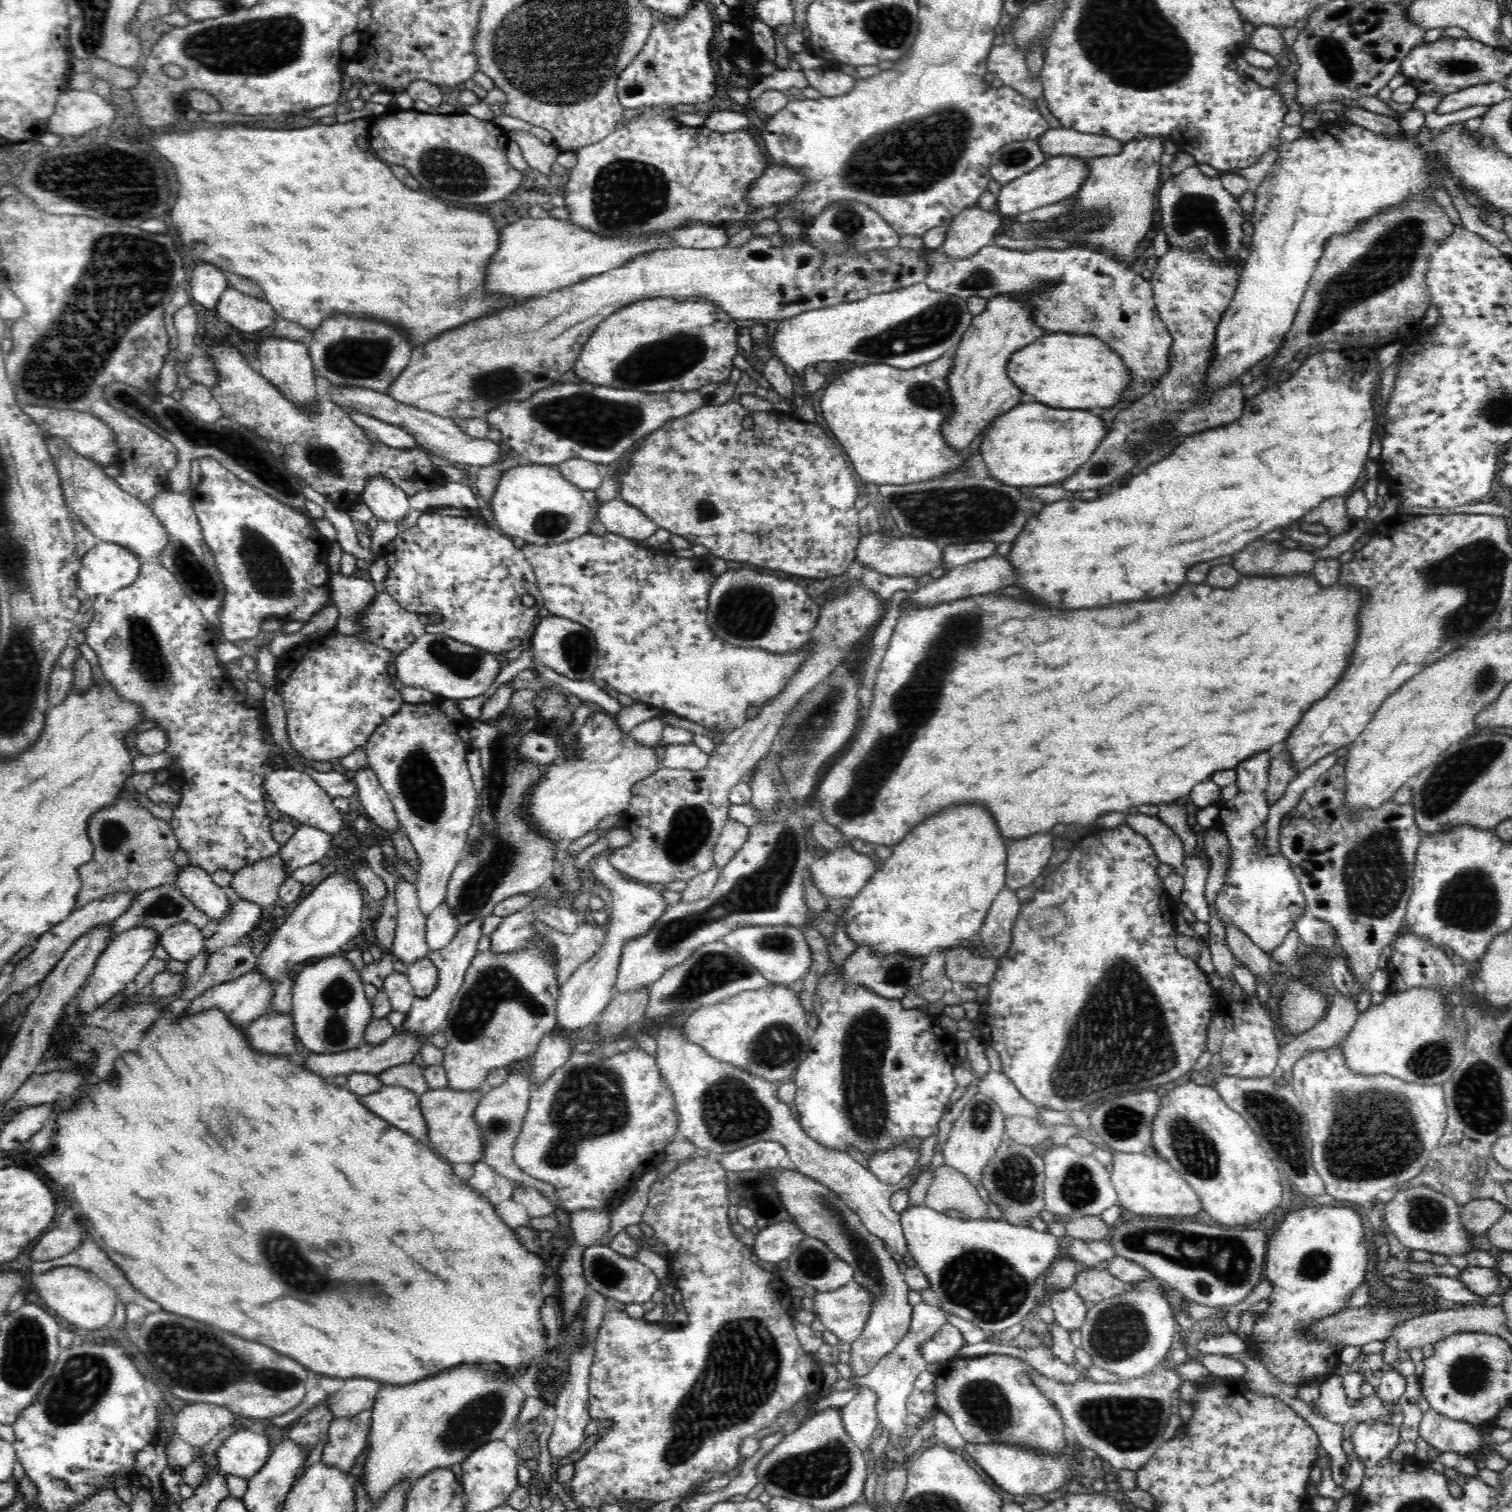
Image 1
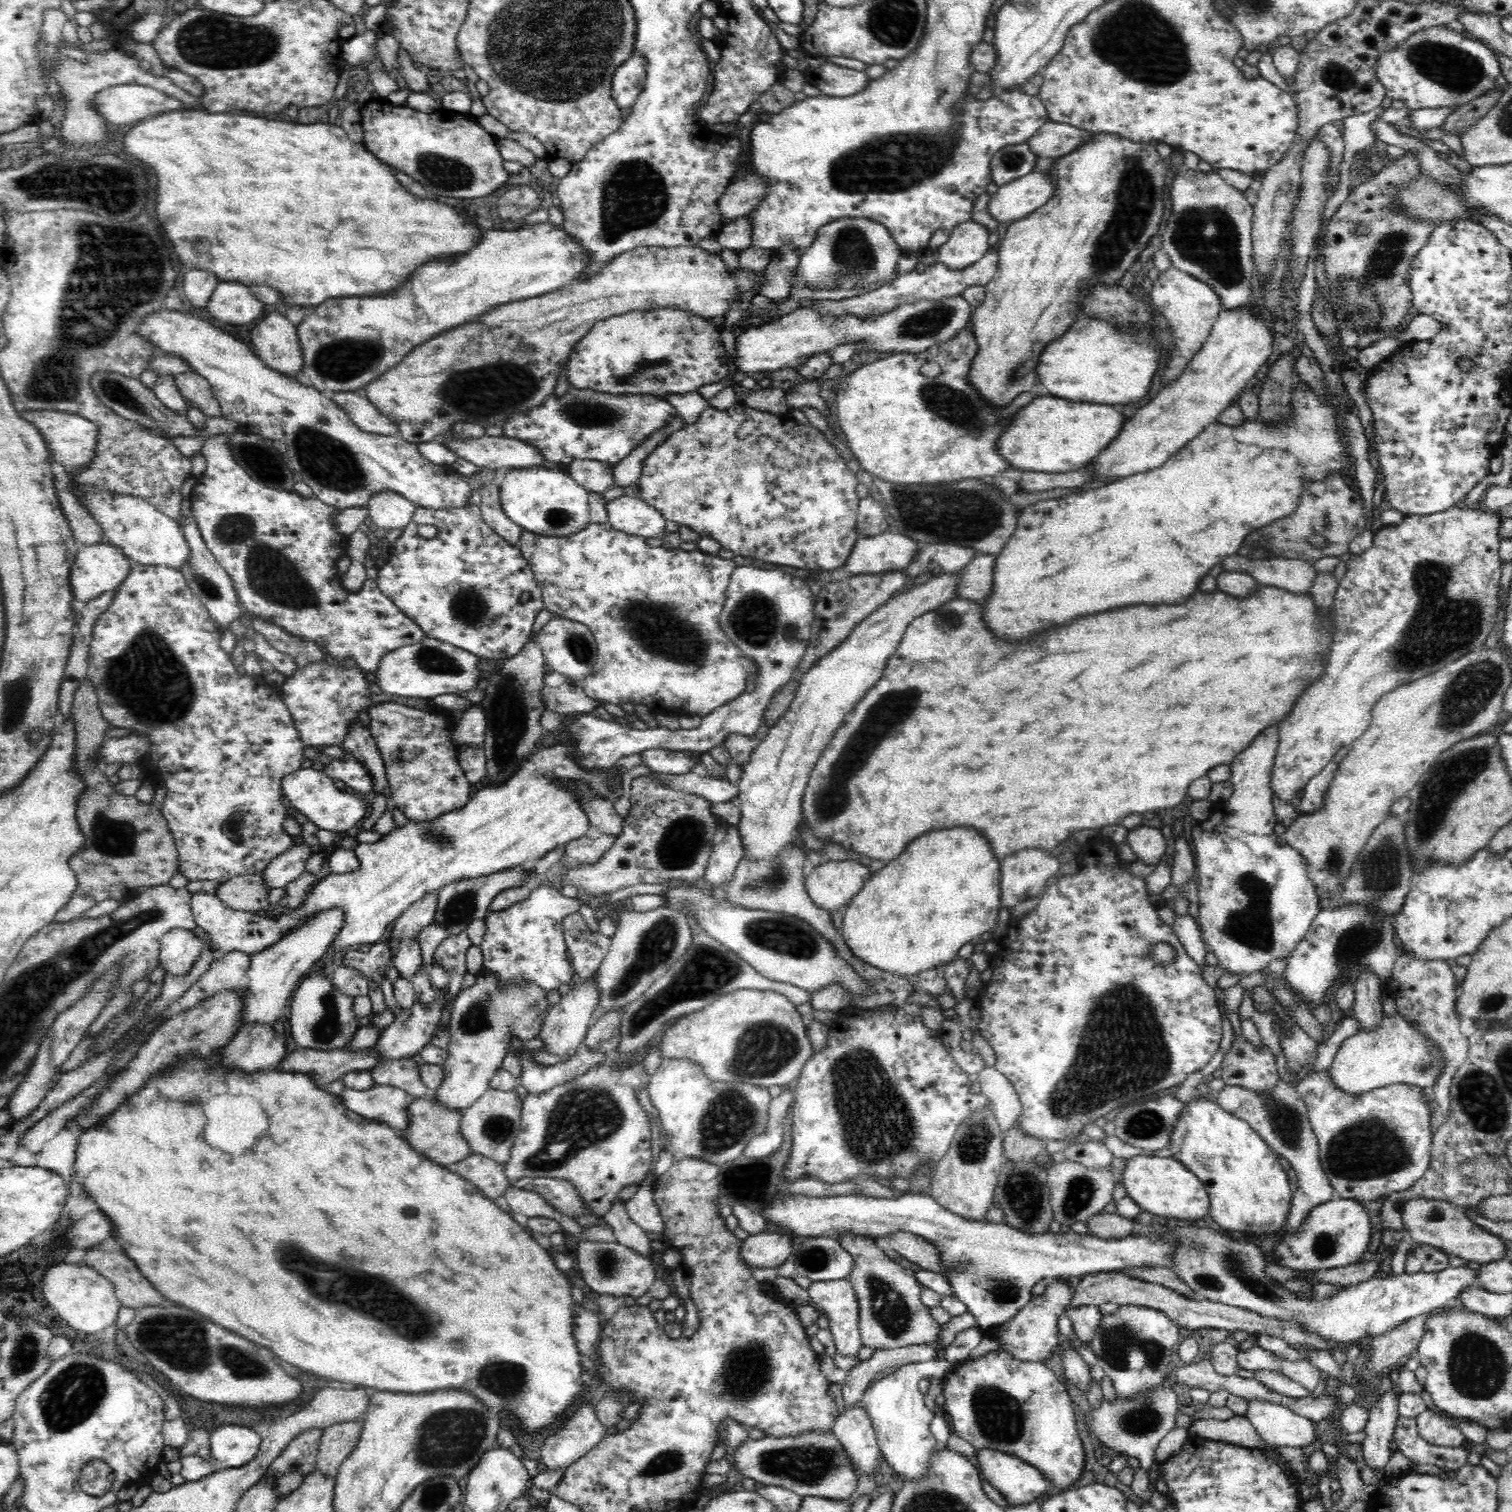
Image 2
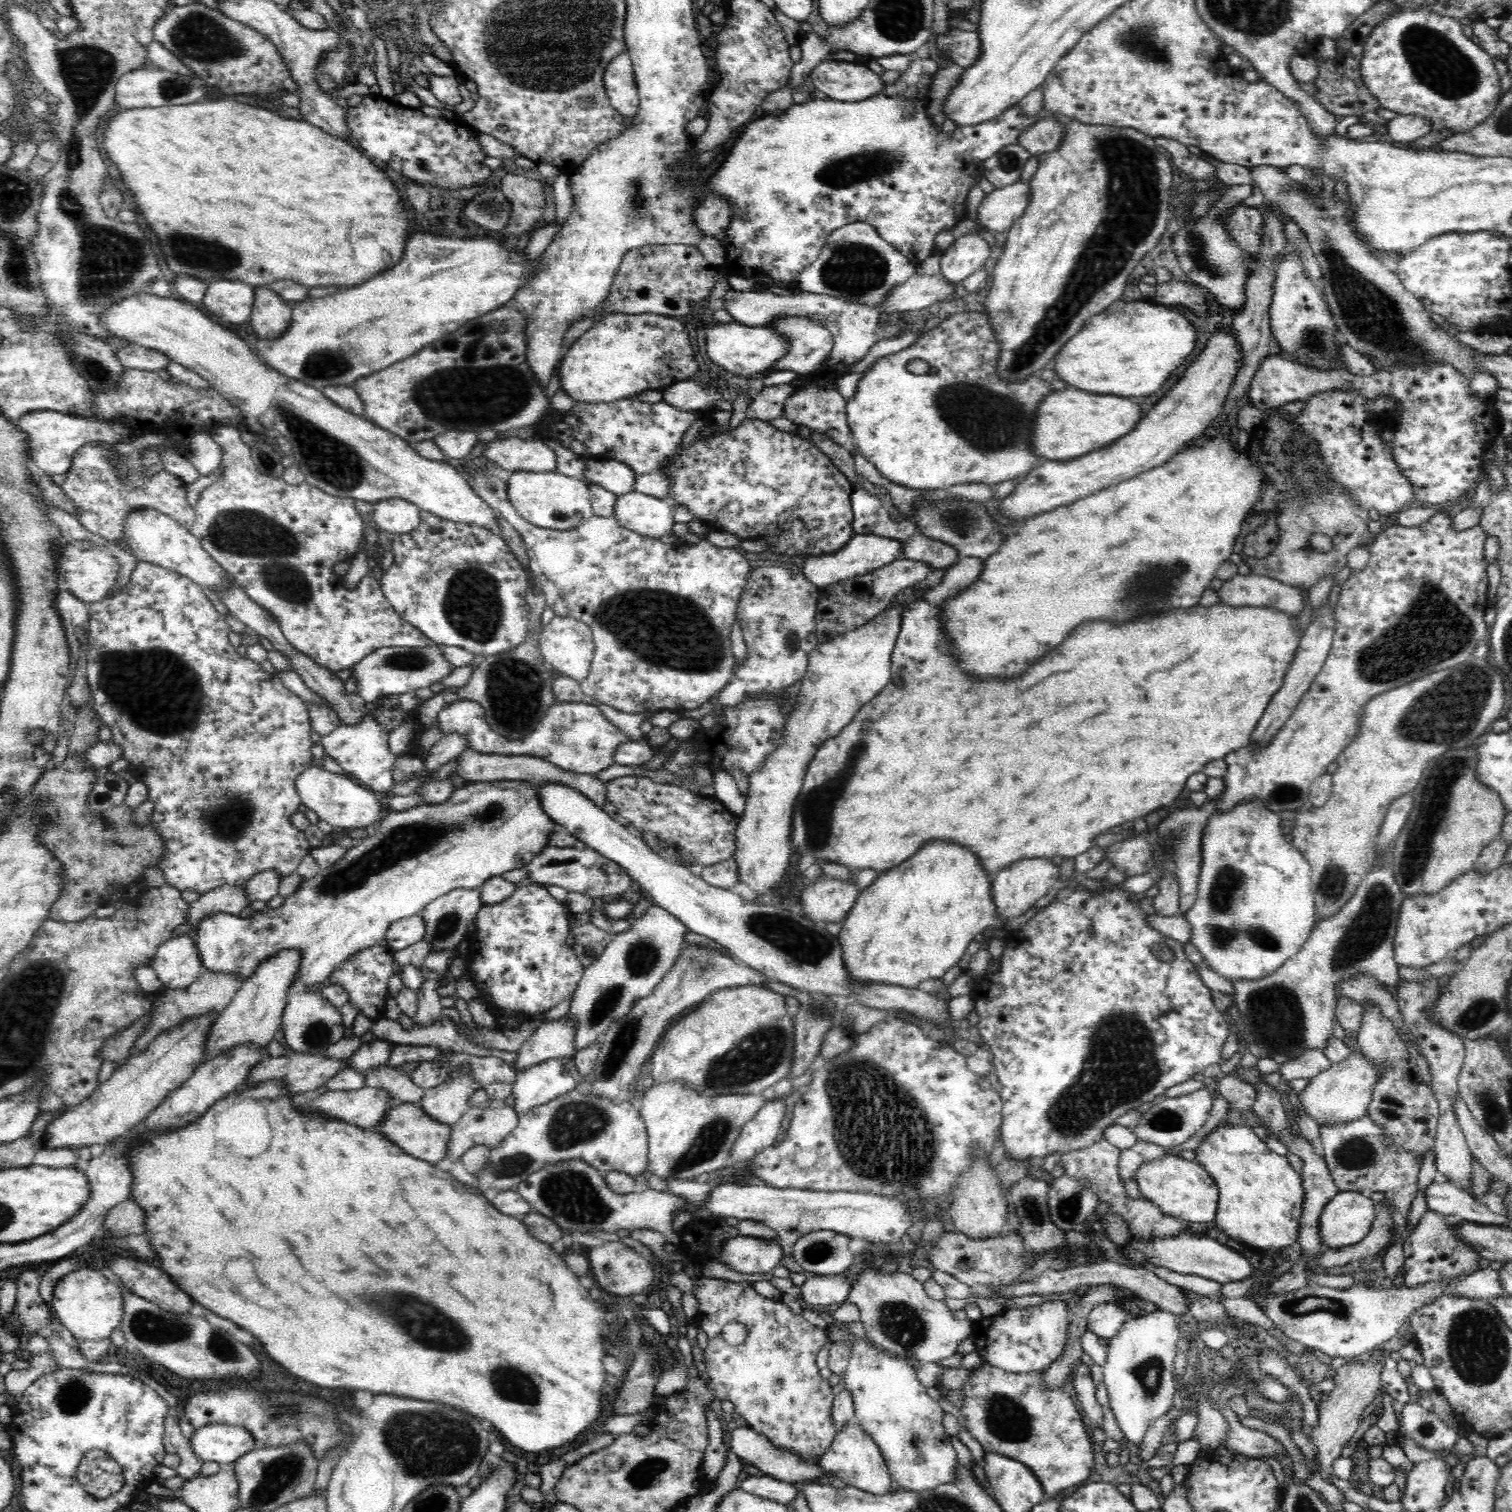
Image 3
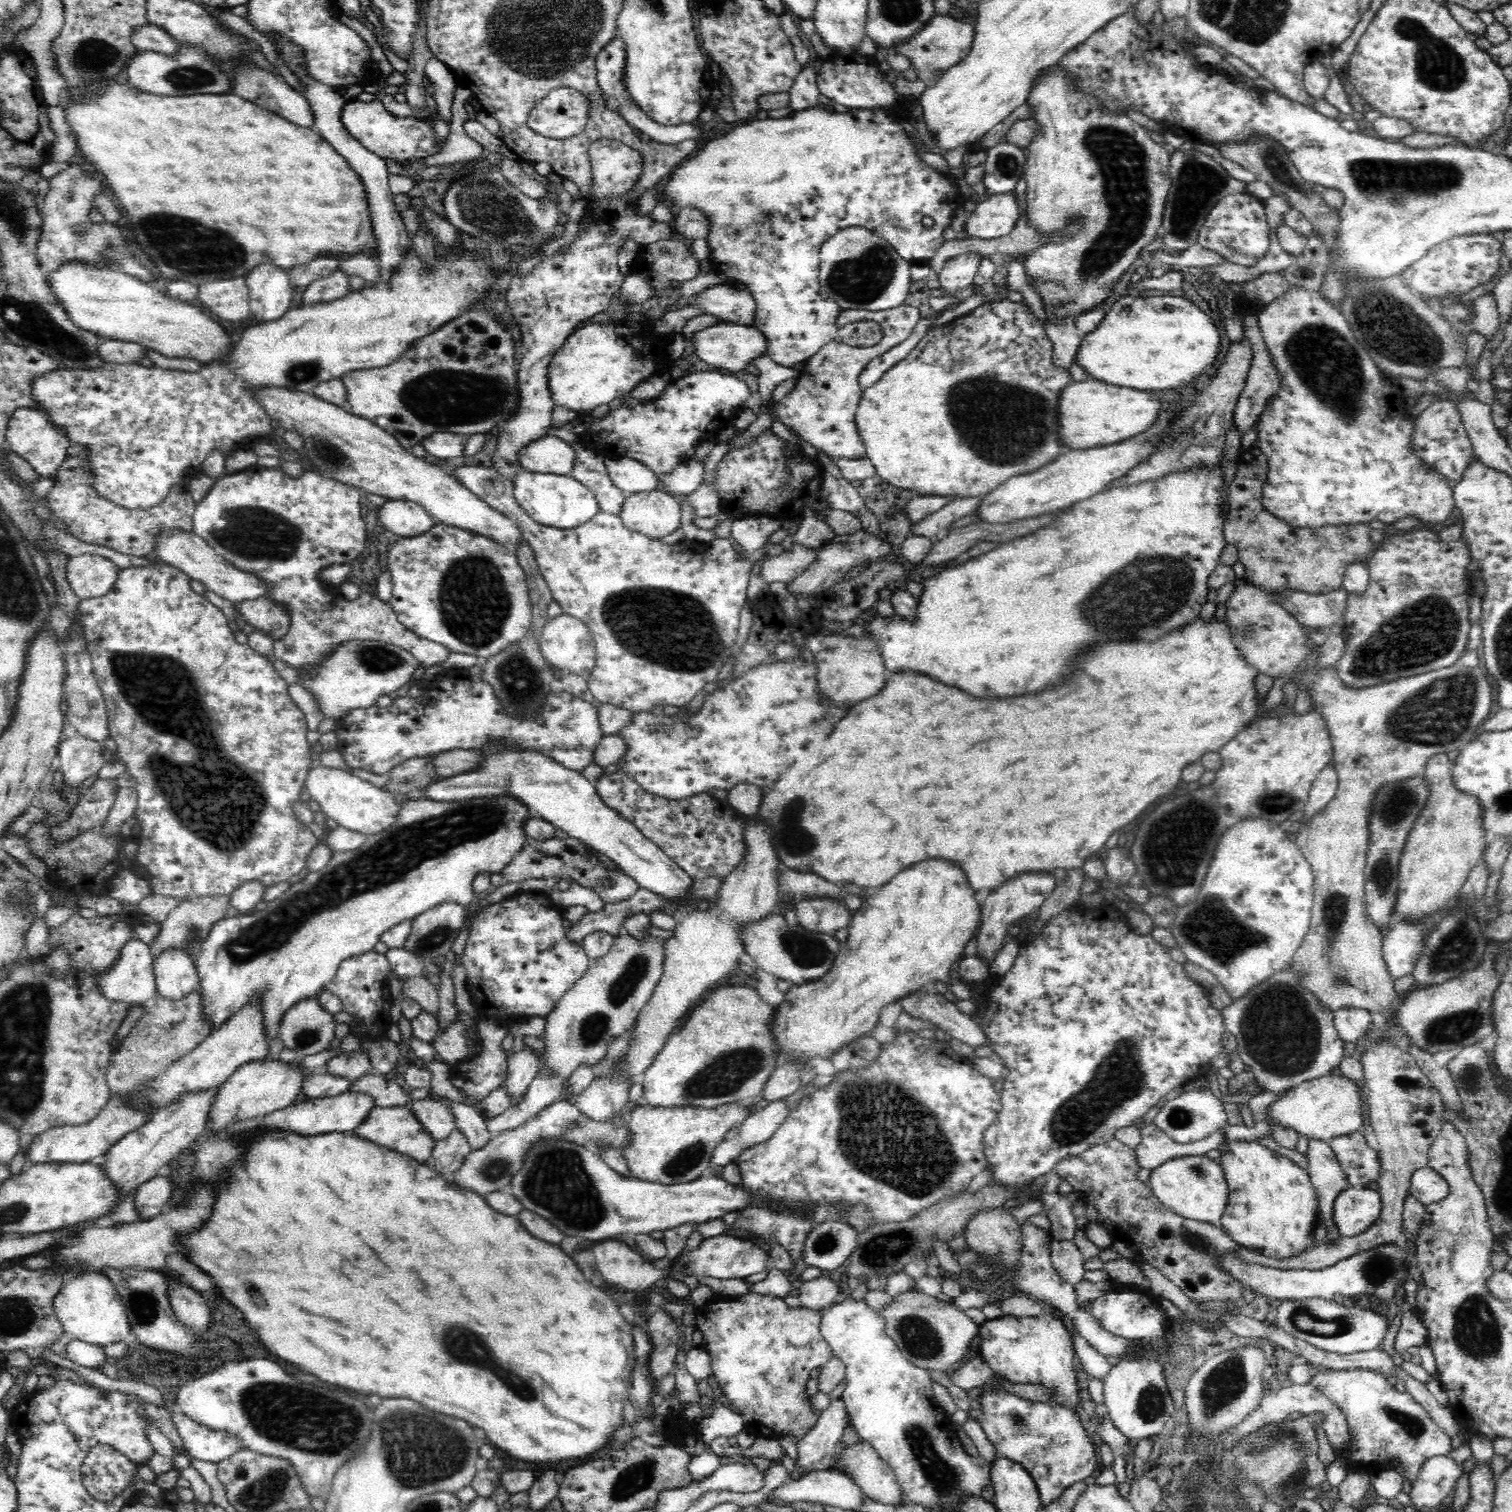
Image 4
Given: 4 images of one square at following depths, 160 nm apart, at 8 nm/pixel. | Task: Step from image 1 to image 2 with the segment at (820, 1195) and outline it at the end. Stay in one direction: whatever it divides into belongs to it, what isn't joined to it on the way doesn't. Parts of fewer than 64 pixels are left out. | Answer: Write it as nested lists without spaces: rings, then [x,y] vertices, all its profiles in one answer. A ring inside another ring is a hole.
[[[844,1232],[838,1236],[838,1240],[855,1261],[855,1269],[848,1280],[860,1306],[862,1346],[878,1350],[936,1342],[940,1338],[942,1325],[933,1320],[931,1309],[922,1303],[920,1292],[924,1287],[915,1276],[900,1266],[899,1262],[890,1260],[868,1236]]]

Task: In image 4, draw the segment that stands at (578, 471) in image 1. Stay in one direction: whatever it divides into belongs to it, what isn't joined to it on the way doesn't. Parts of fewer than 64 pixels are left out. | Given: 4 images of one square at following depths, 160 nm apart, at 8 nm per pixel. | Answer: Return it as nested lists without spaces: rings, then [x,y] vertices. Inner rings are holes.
[[[630,457],[605,459],[606,471],[614,486],[626,494],[648,492],[660,488],[660,477]]]

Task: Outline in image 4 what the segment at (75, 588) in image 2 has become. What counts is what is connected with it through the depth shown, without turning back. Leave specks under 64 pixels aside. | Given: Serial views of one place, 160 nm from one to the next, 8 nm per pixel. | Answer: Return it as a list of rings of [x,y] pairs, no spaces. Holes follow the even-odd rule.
[[[87,553],[70,557],[66,576],[77,598],[92,600],[112,590],[120,571],[108,558]]]

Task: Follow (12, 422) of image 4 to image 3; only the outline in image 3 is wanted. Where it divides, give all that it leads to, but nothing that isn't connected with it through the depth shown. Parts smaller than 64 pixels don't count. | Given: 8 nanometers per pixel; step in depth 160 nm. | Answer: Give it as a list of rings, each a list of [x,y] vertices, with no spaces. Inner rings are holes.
[[[33,411],[14,422],[16,429],[26,435],[27,454],[33,462],[46,472],[57,475],[65,473],[72,464],[73,456],[82,446],[96,441],[108,443],[129,443],[139,436],[134,436],[124,424],[92,421],[78,415],[68,415],[56,411]]]

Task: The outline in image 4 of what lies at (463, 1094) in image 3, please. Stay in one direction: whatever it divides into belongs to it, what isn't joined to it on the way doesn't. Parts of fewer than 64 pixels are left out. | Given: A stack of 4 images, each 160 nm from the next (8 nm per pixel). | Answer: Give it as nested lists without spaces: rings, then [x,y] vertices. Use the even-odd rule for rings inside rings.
[[[436,1094],[432,1098],[410,1102],[410,1109],[414,1116],[436,1141],[448,1138],[457,1129],[454,1116],[449,1109],[449,1102],[448,1098]]]

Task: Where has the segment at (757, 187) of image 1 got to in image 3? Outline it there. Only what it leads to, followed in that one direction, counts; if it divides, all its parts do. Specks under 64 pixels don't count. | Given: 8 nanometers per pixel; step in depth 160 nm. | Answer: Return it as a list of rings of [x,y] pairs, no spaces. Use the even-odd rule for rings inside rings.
[[[705,194],[692,213],[696,228],[706,236],[724,239],[730,226],[731,208],[729,202],[717,194]]]

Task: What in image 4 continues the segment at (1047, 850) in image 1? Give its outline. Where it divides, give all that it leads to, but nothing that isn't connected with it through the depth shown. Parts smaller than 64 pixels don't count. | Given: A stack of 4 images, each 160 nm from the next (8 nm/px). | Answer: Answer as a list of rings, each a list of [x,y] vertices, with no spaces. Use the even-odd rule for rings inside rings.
[[[1040,872],[1040,874],[1022,874],[1018,878],[1006,880],[1004,884],[996,886],[987,898],[986,903],[982,907],[980,929],[976,934],[976,956],[980,958],[984,964],[990,965],[994,962],[996,954],[1009,939],[1006,930],[1011,923],[1022,916],[1030,915],[1037,911],[1044,902],[1052,895],[1052,891],[1058,885],[1059,881],[1054,877],[1053,873]]]

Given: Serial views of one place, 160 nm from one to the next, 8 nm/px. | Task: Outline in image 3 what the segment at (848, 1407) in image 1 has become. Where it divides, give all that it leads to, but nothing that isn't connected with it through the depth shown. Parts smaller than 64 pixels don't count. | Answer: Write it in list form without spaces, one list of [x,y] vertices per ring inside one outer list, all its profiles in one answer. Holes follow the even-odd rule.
[[[857,1423],[846,1424],[839,1429],[829,1449],[819,1457],[819,1465],[827,1472],[833,1473],[836,1478],[843,1480],[847,1485],[874,1494],[886,1494],[890,1491],[893,1478],[880,1447]]]

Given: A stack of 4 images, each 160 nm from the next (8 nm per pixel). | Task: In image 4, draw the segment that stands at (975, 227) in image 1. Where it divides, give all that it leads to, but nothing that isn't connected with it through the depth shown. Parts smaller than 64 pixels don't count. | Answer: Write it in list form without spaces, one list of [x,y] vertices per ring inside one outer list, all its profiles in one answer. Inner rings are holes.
[[[977,252],[960,254],[960,256],[950,258],[938,273],[942,293],[952,295],[971,286],[982,259],[981,254]]]

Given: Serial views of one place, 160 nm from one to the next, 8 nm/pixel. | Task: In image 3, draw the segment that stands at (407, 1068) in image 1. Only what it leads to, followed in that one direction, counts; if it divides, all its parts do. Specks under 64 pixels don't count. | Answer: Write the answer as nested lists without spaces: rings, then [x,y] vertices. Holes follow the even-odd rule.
[[[378,1065],[364,1072],[365,1086],[382,1088],[389,1094],[389,1106],[399,1103],[416,1103],[424,1096],[425,1089],[416,1086],[412,1077],[397,1067]]]

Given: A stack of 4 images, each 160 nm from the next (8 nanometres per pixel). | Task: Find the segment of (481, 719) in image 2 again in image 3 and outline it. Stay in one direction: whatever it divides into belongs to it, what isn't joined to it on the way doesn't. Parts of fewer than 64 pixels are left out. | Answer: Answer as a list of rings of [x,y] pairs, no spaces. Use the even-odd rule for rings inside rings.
[[[448,734],[444,738],[435,742],[427,755],[423,756],[424,768],[432,772],[439,770],[440,767],[456,759],[457,756],[468,750],[469,746],[465,736],[461,734]]]

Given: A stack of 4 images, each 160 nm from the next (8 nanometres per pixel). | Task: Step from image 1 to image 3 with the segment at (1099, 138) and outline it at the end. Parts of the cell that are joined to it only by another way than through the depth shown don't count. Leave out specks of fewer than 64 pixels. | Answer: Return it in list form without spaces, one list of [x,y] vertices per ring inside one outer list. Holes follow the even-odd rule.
[[[1046,116],[1040,120],[1034,121],[1022,134],[1018,135],[1017,143],[1038,156],[1042,153],[1056,150],[1062,142],[1065,133],[1065,126],[1057,117]]]

